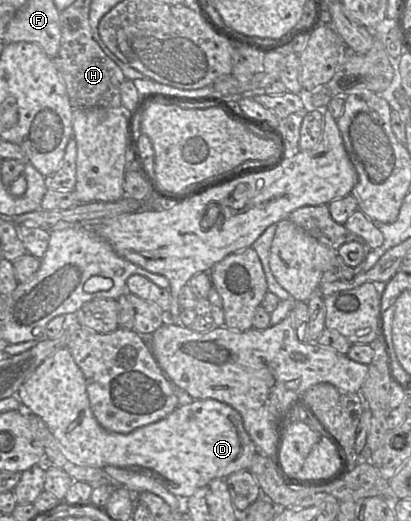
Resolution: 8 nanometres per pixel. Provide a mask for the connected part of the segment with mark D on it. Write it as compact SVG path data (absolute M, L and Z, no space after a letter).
M60 348L48 356L21 385L17 397L22 405L45 422L73 462L88 467L104 469L116 466L148 473L163 483L170 493L183 499L188 499L214 479L225 479L233 473L248 471L253 457L259 452L244 428L240 413L213 399L179 405L165 418L128 434L104 429L91 410L84 374L67 348Z

